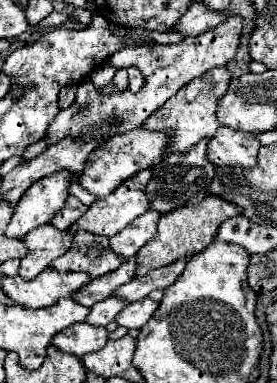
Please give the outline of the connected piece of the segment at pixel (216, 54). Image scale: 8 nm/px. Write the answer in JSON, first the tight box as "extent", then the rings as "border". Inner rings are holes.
{"extent":[45,16,243,144],"border":[[[231,16],[227,22],[219,24],[217,28],[213,28],[205,34],[187,36],[181,44],[169,44],[169,46],[157,44],[153,48],[149,48],[149,46],[135,46],[133,48],[131,46],[131,48],[123,48],[123,50],[115,52],[111,56],[111,60],[115,60],[115,66],[117,68],[131,68],[131,66],[139,68],[145,76],[145,86],[137,94],[133,94],[129,90],[103,94],[103,92],[97,92],[91,82],[79,84],[75,104],[67,110],[61,110],[55,116],[55,120],[51,122],[51,126],[47,130],[47,136],[45,136],[47,142],[55,144],[55,142],[63,140],[65,136],[79,138],[79,136],[91,134],[99,122],[103,122],[105,118],[109,118],[113,114],[121,118],[121,126],[111,130],[109,136],[129,132],[129,130],[141,126],[151,116],[153,110],[163,106],[163,102],[167,102],[179,88],[183,88],[187,82],[191,82],[191,78],[197,78],[199,74],[205,74],[207,70],[211,70],[215,66],[225,66],[229,60],[235,58],[237,48],[239,48],[239,38],[241,38],[241,24],[243,24],[241,16]],[[77,106],[85,106],[87,112],[77,114],[75,112]]]}

